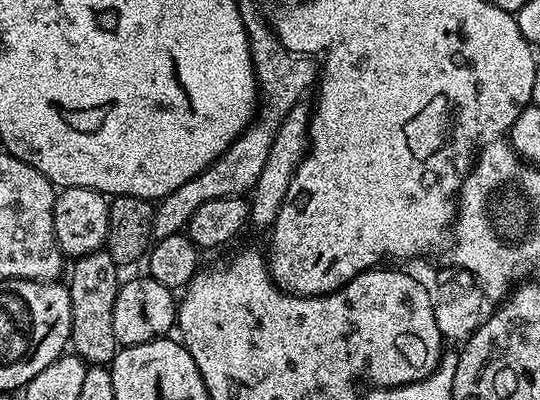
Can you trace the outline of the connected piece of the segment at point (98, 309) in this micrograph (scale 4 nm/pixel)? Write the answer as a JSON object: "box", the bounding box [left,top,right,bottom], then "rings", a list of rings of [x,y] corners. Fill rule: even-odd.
{"box":[66,248,122,366],"rings":[[[101,248],[71,263],[66,278],[72,317],[71,353],[77,354],[89,366],[108,366],[116,355],[118,343],[114,336],[114,300],[122,285],[118,263]]]}

